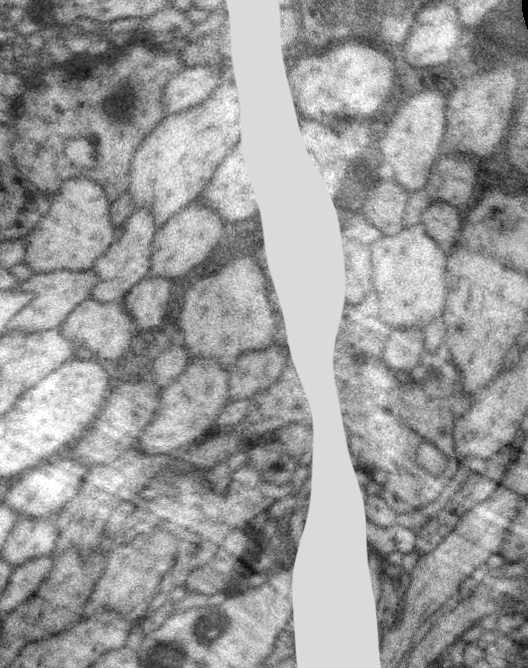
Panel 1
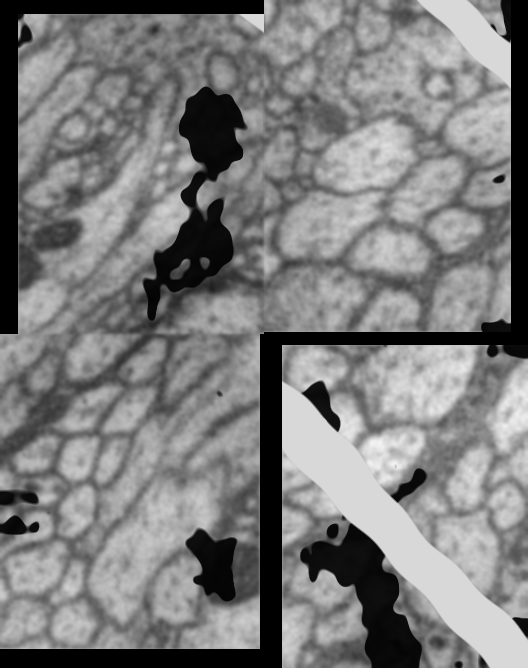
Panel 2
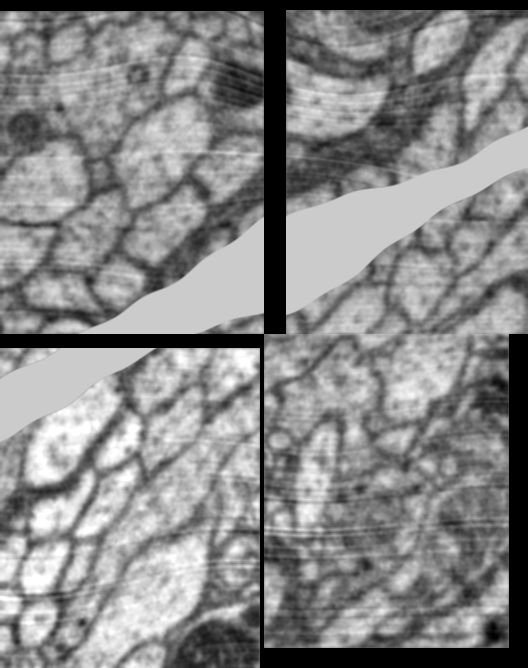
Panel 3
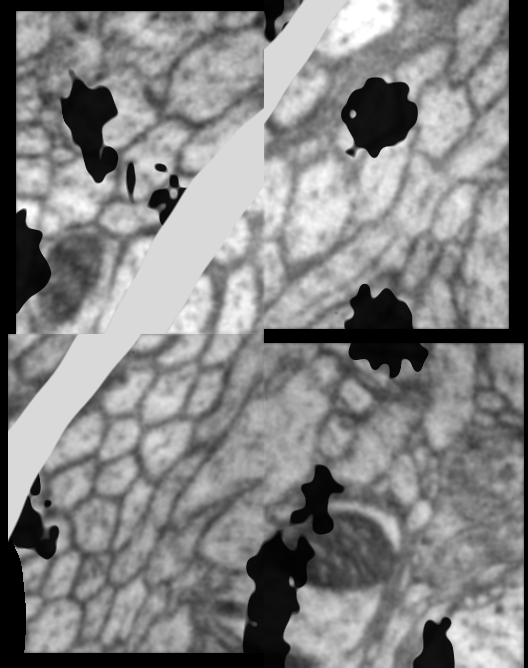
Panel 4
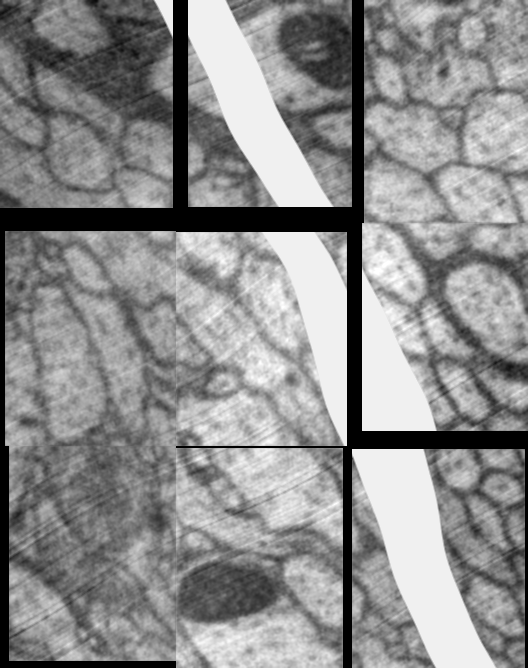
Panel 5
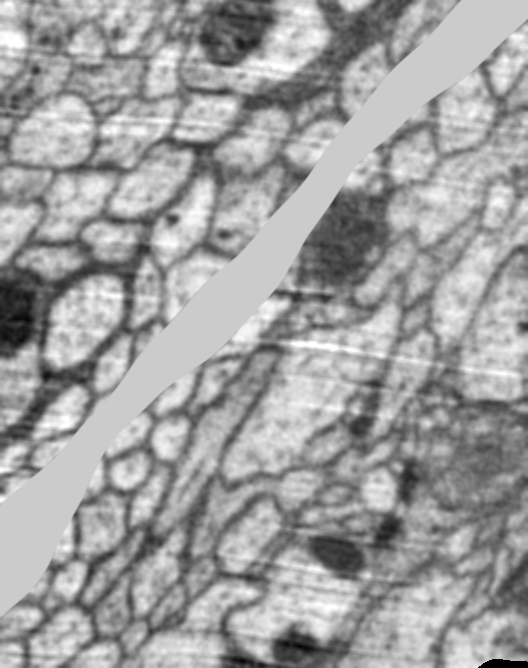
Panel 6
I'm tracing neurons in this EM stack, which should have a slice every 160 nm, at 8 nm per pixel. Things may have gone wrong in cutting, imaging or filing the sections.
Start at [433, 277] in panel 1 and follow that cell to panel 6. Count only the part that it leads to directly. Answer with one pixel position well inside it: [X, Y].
[468, 107]

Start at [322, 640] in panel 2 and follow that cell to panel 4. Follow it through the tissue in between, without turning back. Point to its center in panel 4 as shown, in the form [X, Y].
[381, 173]

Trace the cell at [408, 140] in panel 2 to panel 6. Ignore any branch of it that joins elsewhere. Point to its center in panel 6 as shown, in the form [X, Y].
[58, 132]

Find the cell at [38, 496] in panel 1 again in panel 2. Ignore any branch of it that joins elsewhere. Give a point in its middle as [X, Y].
[144, 364]

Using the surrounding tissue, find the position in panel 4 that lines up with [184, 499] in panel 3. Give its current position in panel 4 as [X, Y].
[273, 385]

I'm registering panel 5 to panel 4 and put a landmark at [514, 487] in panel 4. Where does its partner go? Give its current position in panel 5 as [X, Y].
[80, 499]

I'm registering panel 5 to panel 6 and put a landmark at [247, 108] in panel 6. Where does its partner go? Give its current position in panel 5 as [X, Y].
[324, 131]

